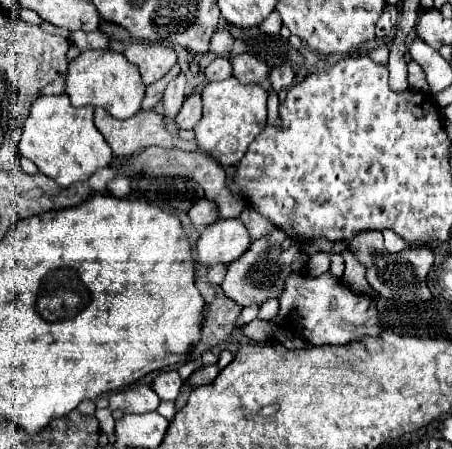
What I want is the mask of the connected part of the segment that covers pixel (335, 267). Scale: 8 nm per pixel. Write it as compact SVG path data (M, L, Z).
M328 253L330 255L330 269L329 271L336 277L341 278L344 273L344 259L336 253Z

